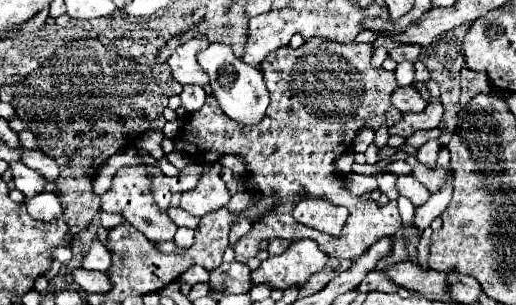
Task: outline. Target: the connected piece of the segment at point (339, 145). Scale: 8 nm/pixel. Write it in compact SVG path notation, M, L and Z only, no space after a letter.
M312 37L300 49L282 47L272 51L262 61L260 67L264 83L270 91L270 105L260 123L240 125L238 121L230 119L218 107L214 95L206 97L202 109L186 115L182 131L176 137L176 149L188 153L195 163L207 164L211 159L209 153L213 153L212 160L226 153L236 153L246 159L246 181L254 183L254 187L262 193L278 191L280 195L294 195L294 191L306 191L350 207L350 215L341 235L334 237L294 221L292 205L282 203L282 207L274 207L270 215L264 215L258 219L258 223L252 223L250 233L234 245L238 261L246 263L260 249L260 241L274 237L288 241L308 237L314 239L330 257L356 259L382 237L394 235L402 229L396 201L388 201L384 207L376 201L360 203L356 197L344 191L342 175L334 171L334 161L342 153L350 151L358 129L378 129L382 123L394 125L402 117L402 113L390 103L390 93L398 87L394 73L374 69L370 65L370 57L372 45L368 43L334 43L324 37Z

